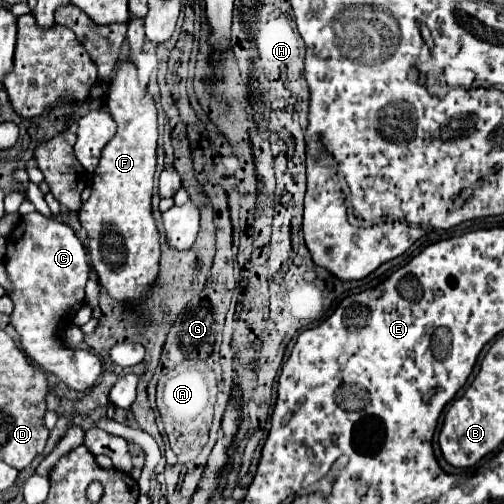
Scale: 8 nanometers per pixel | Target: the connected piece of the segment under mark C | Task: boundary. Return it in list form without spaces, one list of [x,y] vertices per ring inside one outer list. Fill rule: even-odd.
[[[37,211],[27,213],[21,217],[21,223],[17,223],[15,231],[7,239],[7,255],[5,255],[5,267],[7,273],[15,285],[15,291],[11,301],[15,303],[15,311],[11,313],[11,325],[21,335],[21,343],[25,353],[33,359],[35,365],[39,365],[43,371],[57,375],[65,385],[79,393],[87,393],[97,377],[101,375],[101,361],[91,351],[75,351],[75,349],[63,349],[61,347],[61,333],[67,325],[71,325],[75,313],[85,303],[85,283],[89,279],[89,261],[83,243],[75,235],[75,231],[57,219],[49,219]]]

